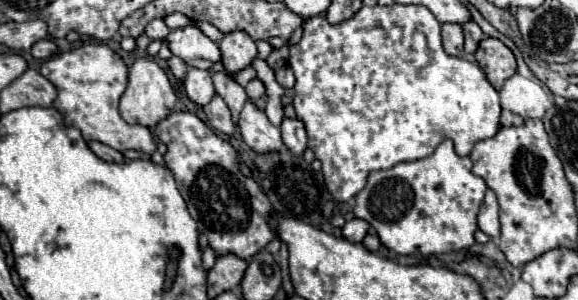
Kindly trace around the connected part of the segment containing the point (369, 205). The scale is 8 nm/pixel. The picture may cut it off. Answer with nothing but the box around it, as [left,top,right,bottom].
[353,139,487,255]

